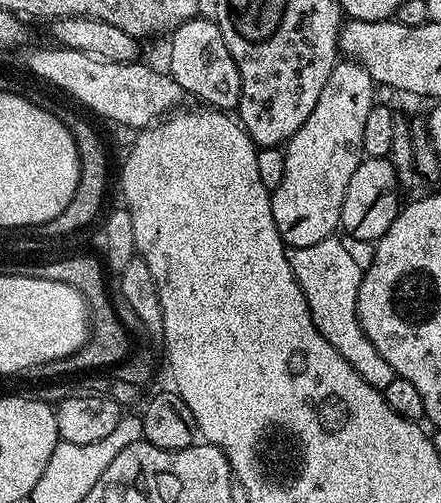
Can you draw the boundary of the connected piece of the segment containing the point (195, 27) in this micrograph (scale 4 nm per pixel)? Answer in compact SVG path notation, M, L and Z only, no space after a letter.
M198 17L188 19L183 25L174 27L169 39L168 74L185 90L186 96L202 99L209 109L236 108L241 96L239 69L235 65L235 57L231 57L231 49L227 49L227 41L223 41L223 33L212 18Z

